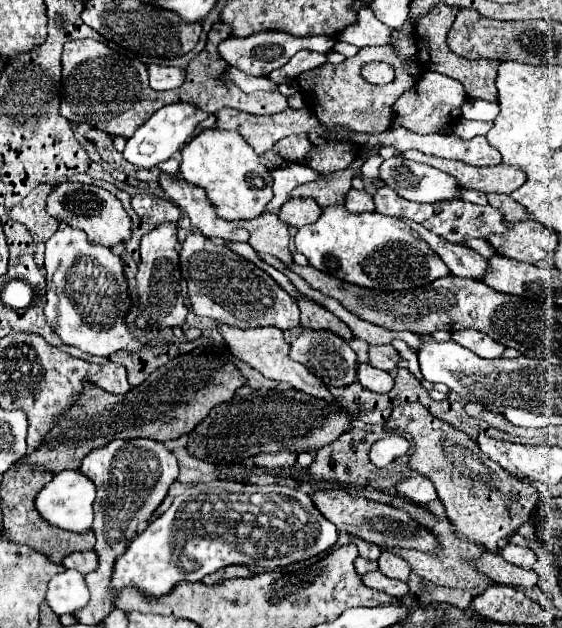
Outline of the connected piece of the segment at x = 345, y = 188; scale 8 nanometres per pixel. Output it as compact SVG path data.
M357 158L343 170L321 174L319 180L293 188L293 192L289 192L289 198L313 198L321 208L343 204L347 192L351 190L351 180L361 176L361 166L363 160Z

